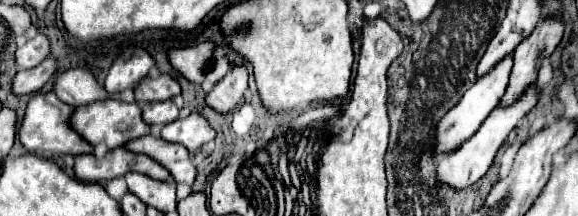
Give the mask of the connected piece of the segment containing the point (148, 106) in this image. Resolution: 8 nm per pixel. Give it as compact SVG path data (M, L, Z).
M171 99L151 101L143 103L143 115L149 125L167 125L179 117L179 107Z

